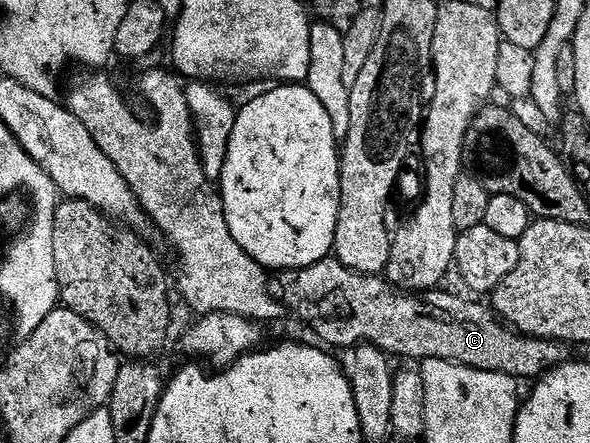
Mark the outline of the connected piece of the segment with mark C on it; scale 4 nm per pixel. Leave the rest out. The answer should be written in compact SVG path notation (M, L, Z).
M333 256L326 257L320 263L312 263L312 267L304 267L303 269L288 269L277 274L278 289L276 285L276 296L291 314L295 313L302 321L307 321L312 328L318 332L318 337L323 346L331 347L335 345L338 349L349 351L356 345L375 345L387 355L393 355L395 358L403 357L409 359L413 353L423 353L426 359L440 359L441 361L448 361L452 365L463 365L469 369L475 370L480 373L504 373L507 378L519 379L518 377L531 377L537 379L555 369L557 365L563 365L565 361L571 360L572 349L569 344L560 341L549 341L548 339L540 339L539 337L523 337L521 333L507 327L496 316L493 308L489 304L481 305L481 300L471 299L469 296L457 297L454 293L442 293L443 291L430 291L425 295L411 295L406 291L399 291L386 280L382 275L371 275L369 273L354 273L348 267L344 267L344 263L340 263Z

